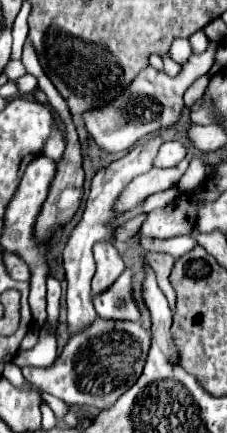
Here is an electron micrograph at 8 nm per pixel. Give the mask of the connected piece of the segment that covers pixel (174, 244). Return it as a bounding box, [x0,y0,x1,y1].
[141,237,197,259]

